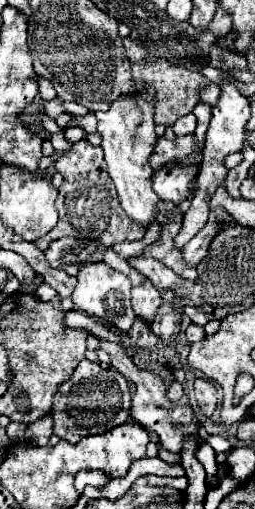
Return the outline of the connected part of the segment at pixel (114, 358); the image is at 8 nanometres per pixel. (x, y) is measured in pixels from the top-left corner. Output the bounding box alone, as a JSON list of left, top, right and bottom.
[99,339,197,453]

